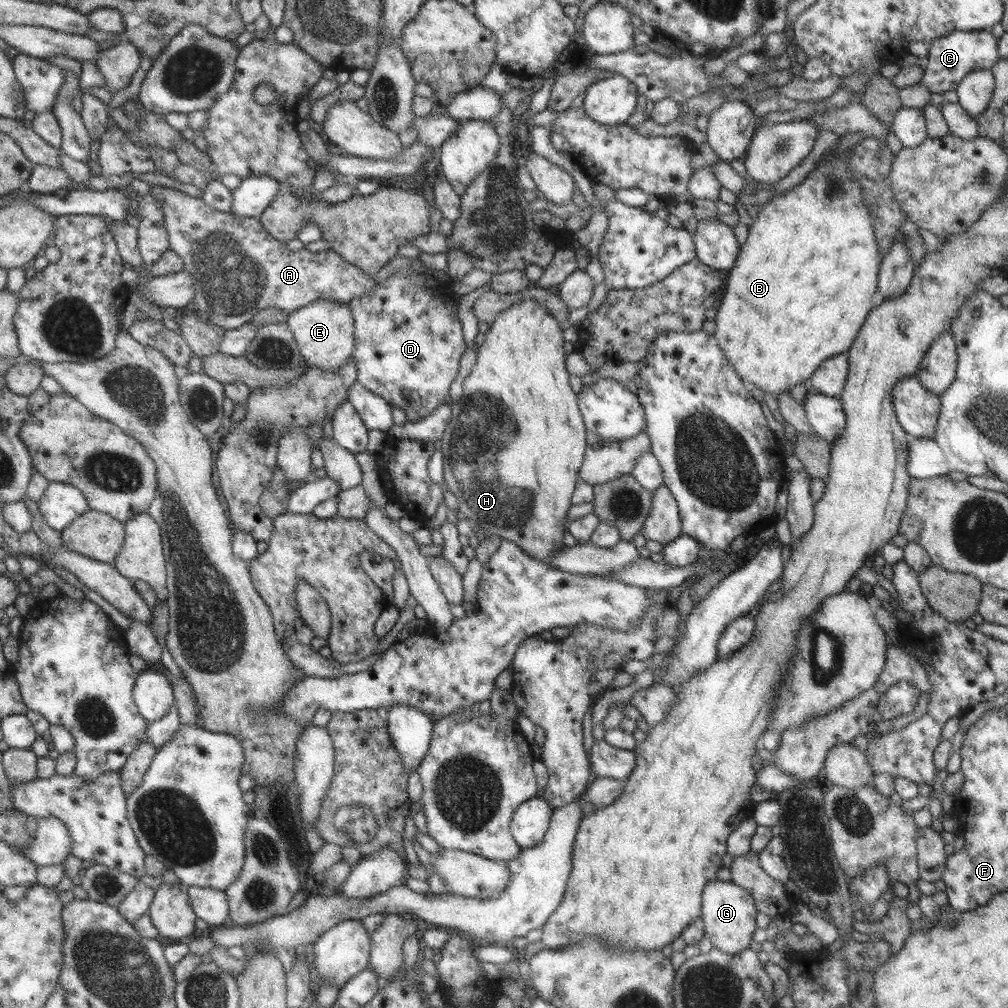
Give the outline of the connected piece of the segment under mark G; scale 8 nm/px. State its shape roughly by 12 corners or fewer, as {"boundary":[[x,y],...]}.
{"boundary":[[715,879],[701,896],[712,948],[749,947],[753,898],[738,884]]}

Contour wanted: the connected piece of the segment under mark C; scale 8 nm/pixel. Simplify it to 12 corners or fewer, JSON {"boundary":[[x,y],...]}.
{"boundary":[[989,30],[932,40],[919,82],[955,91],[966,74],[998,61]]}

